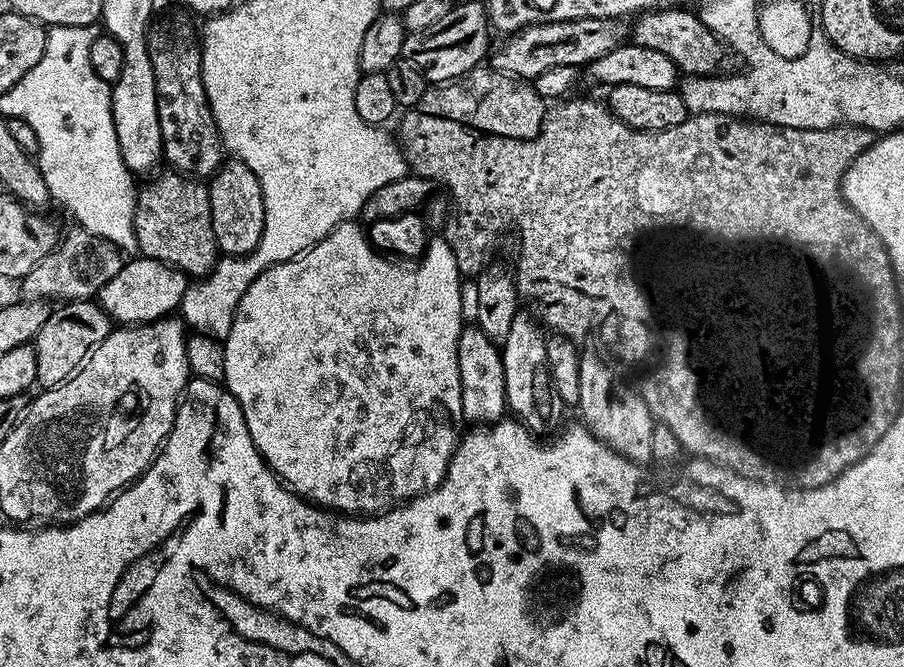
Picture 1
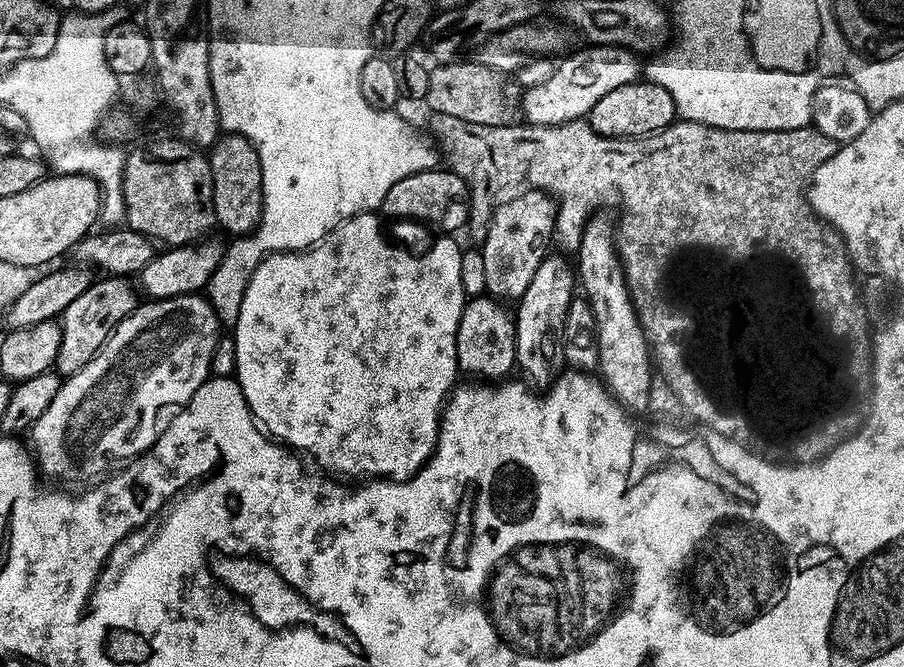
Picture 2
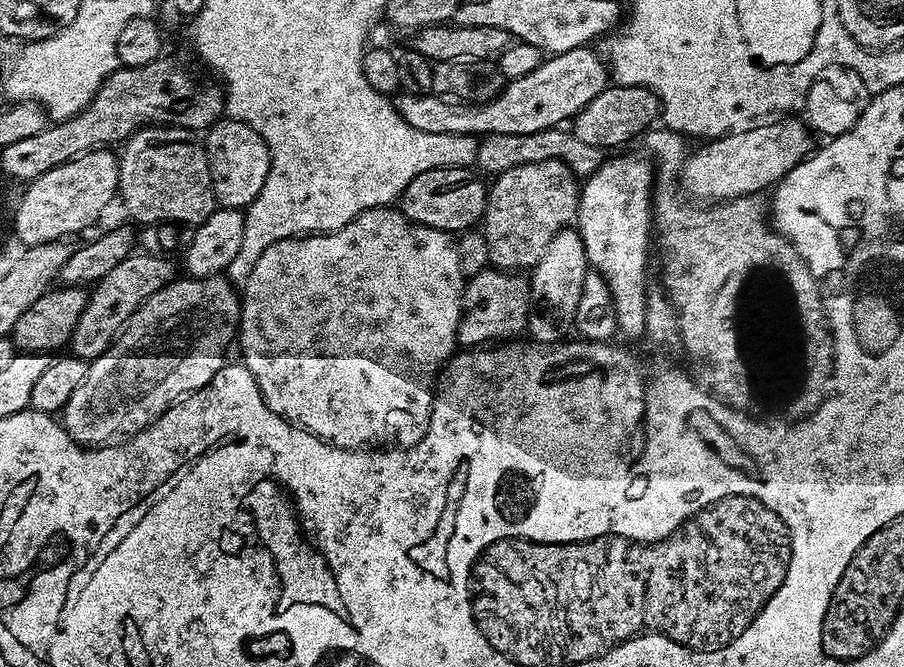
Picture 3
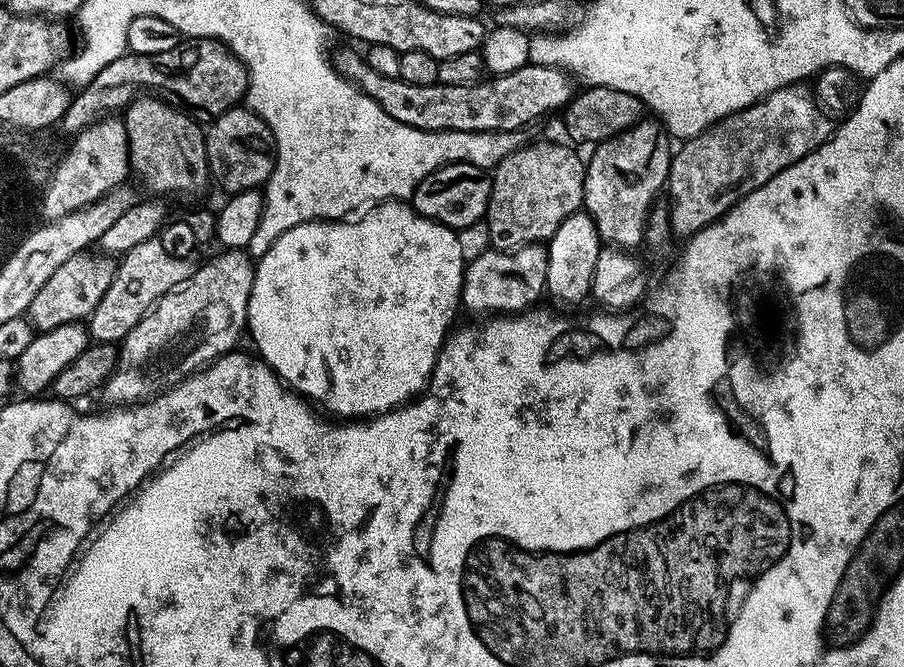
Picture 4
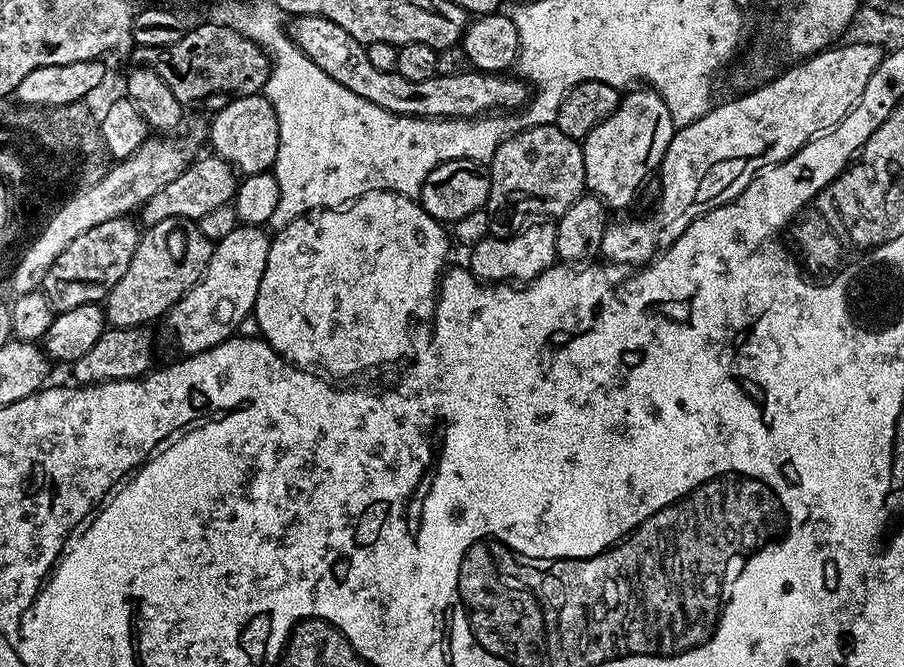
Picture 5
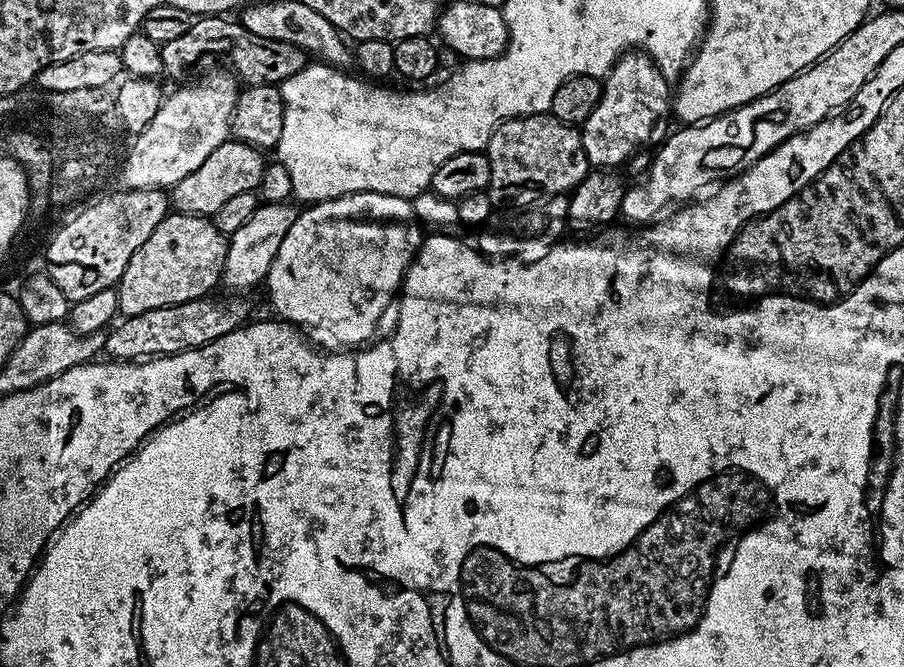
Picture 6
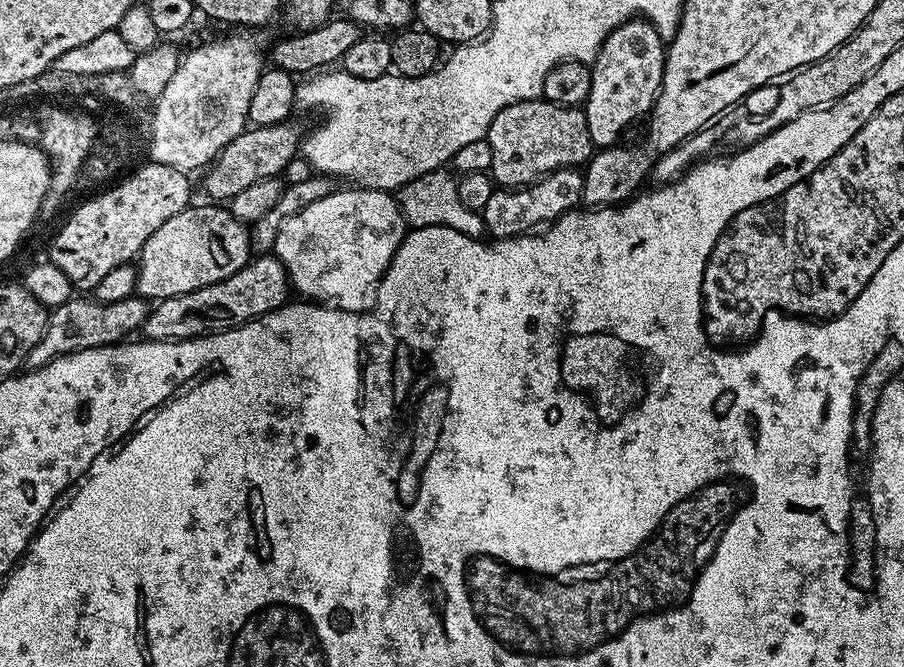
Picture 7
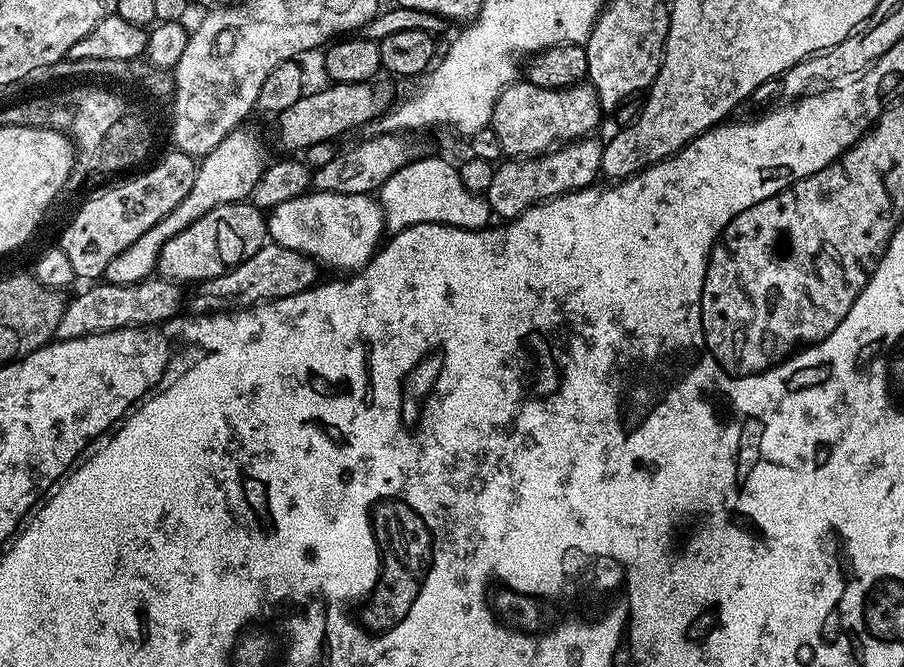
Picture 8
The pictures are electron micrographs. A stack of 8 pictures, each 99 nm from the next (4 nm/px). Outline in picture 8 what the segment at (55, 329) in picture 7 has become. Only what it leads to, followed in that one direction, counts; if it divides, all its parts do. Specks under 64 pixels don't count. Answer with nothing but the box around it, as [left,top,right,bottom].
[55,278,182,339]

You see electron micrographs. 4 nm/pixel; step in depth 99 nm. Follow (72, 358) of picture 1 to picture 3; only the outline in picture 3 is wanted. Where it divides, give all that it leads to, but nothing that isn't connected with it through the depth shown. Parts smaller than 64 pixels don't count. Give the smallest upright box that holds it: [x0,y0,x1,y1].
[70,254,174,362]

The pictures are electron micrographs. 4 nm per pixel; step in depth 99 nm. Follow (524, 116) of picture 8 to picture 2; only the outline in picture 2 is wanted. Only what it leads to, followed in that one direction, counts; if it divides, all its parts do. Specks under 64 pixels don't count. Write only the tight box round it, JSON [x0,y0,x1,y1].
[480,190,558,302]

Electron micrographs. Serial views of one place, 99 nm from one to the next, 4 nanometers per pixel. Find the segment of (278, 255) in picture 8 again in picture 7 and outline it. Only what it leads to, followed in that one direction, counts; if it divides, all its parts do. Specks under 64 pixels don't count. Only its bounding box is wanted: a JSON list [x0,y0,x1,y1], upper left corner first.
[142,254,290,340]

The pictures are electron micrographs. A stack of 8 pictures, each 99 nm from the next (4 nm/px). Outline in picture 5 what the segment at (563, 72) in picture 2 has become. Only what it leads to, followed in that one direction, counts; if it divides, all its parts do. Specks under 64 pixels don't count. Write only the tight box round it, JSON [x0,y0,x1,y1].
[287,16,530,118]

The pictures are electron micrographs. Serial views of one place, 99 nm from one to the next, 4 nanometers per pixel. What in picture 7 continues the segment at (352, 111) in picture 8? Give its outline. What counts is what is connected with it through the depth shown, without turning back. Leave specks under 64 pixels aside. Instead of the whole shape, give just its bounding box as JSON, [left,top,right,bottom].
[204,122,302,202]

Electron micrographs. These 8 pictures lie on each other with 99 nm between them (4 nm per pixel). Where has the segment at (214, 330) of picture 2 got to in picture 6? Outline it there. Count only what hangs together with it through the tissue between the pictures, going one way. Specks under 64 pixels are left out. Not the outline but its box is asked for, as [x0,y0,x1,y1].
[223,202,298,290]

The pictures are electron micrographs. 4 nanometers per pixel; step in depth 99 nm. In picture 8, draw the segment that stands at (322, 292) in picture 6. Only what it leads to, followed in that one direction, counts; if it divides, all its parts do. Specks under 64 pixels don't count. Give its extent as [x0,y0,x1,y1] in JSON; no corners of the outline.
[266,190,386,274]

